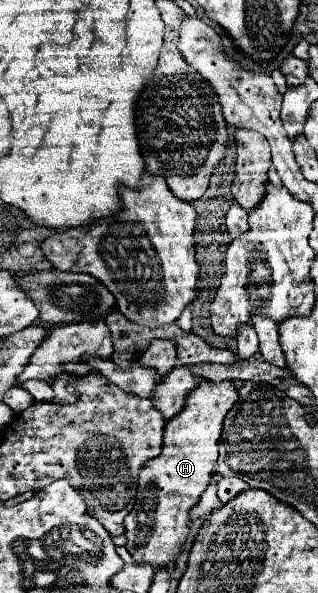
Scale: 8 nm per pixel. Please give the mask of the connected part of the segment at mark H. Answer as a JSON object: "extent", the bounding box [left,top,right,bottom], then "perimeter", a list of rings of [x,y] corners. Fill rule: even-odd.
{"extent":[126,381,238,567],"perimeter":[[[202,381],[186,399],[186,407],[166,423],[162,453],[140,471],[136,505],[126,515],[126,549],[136,563],[174,567],[190,535],[190,509],[206,491],[218,459],[218,443],[226,413],[238,399],[230,381]]]}

